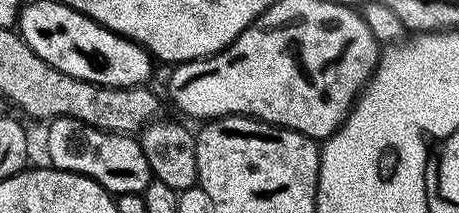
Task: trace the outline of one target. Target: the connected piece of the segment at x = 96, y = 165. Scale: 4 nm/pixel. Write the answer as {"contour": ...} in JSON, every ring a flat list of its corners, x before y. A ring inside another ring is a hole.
{"contour":[[78,129,82,131,54,131,50,139,58,143,57,170,76,173,96,181,117,197,124,193,141,195,150,184,151,174,148,157,144,157,141,142,133,134,97,129]]}

